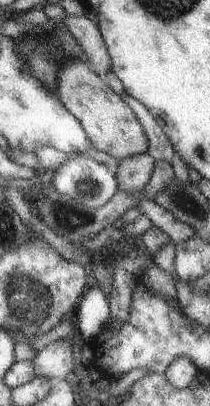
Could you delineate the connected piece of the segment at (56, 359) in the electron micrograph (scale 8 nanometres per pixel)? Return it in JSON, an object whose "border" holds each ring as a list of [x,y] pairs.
{"border":[[[67,338],[54,340],[35,352],[33,371],[44,379],[65,379],[73,371],[75,351]]]}

